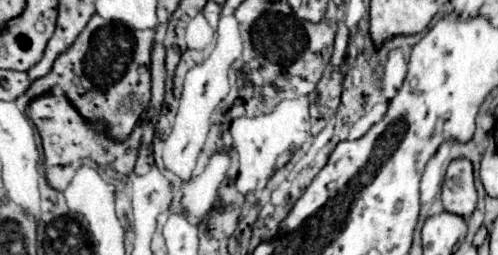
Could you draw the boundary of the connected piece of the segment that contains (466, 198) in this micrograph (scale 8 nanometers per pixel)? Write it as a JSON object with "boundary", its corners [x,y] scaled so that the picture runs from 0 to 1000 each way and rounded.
{"boundary":[[[916,624],[904,639],[892,741],[888,741],[892,827],[940,859],[956,820],[956,741],[948,694],[948,639],[940,624]]]}

